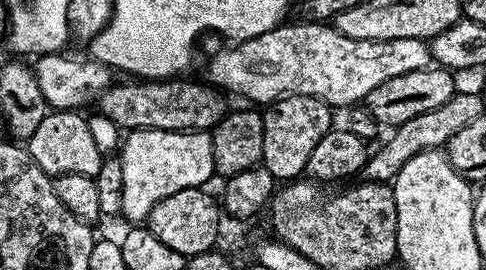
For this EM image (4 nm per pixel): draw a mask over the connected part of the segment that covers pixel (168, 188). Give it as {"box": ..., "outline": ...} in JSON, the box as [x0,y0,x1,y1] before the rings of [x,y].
{"box":[118,130,216,224],"outline":[[[133,130],[123,139],[118,157],[122,164],[122,215],[132,224],[143,223],[158,200],[186,188],[203,187],[216,174],[212,136],[202,130]]]}

